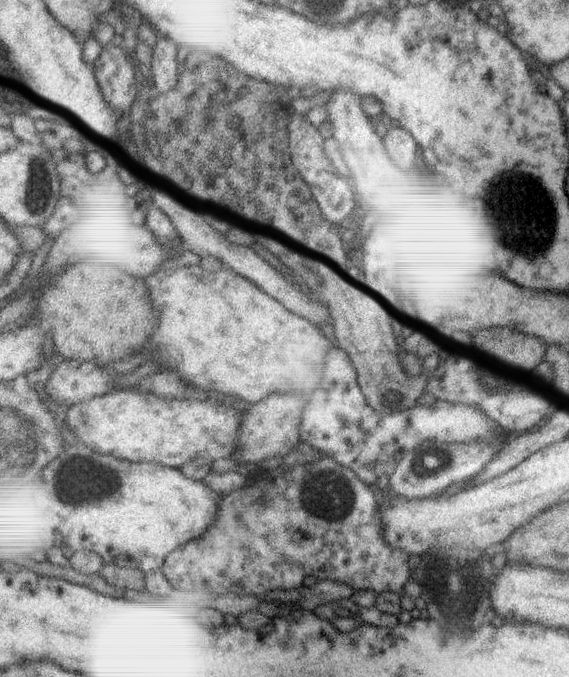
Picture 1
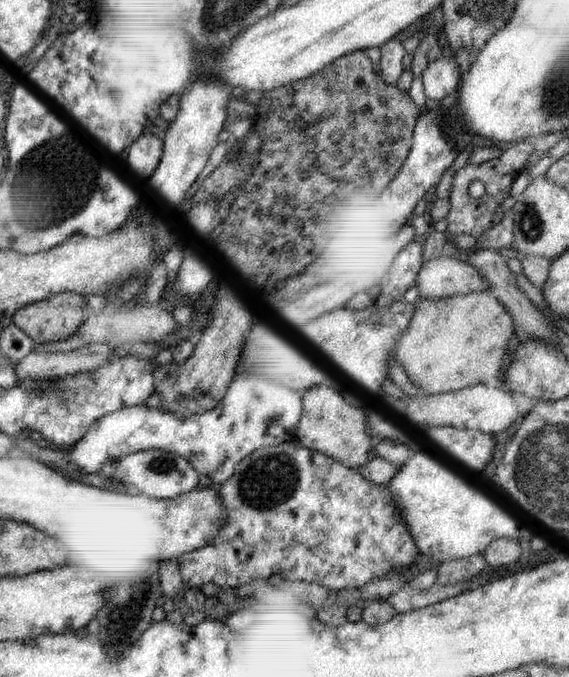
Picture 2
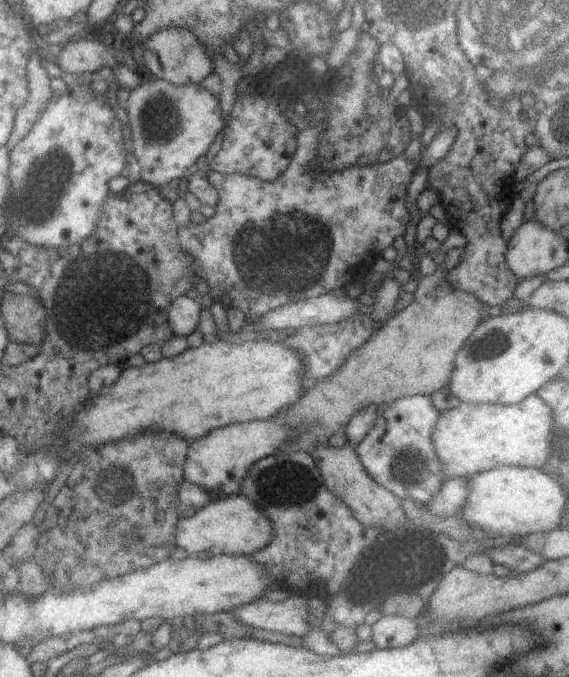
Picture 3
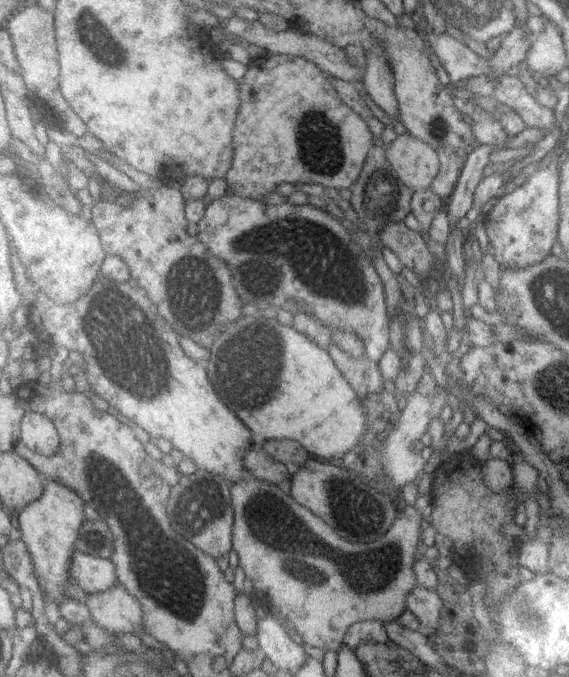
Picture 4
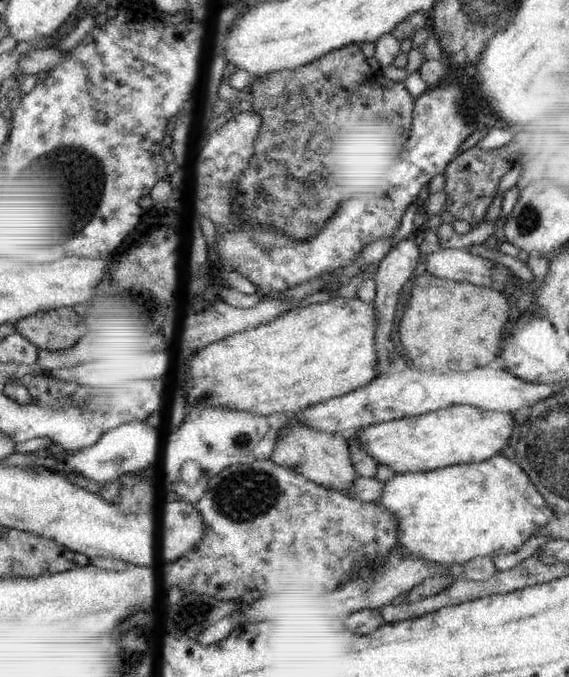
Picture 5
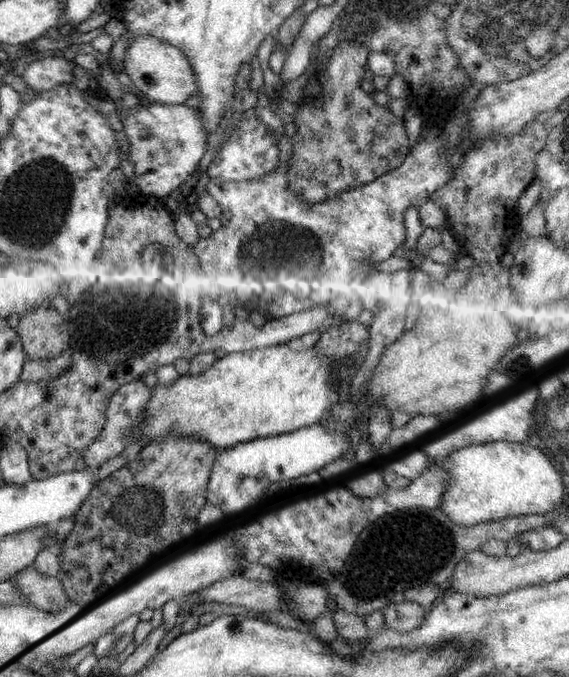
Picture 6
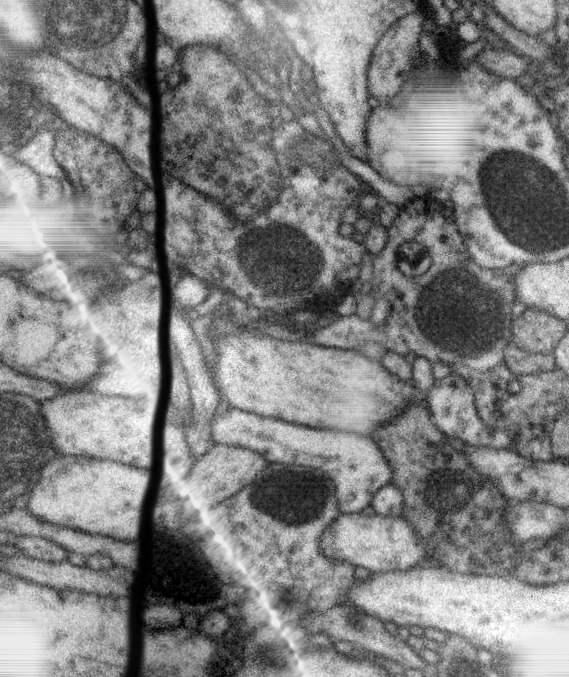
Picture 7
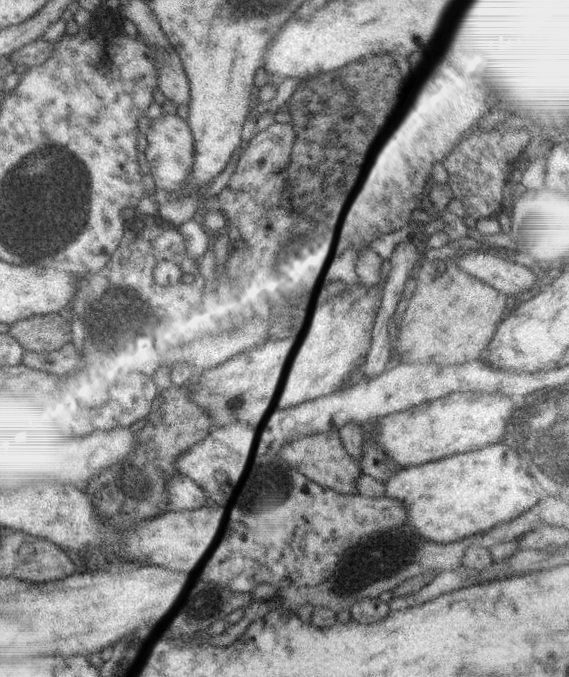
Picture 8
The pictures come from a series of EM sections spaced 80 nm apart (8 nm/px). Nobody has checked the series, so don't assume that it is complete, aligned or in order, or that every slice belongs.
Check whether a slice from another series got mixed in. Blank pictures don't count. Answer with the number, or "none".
4

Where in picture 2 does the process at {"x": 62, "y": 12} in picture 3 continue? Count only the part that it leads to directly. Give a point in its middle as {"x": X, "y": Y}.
{"x": 9, "y": 29}

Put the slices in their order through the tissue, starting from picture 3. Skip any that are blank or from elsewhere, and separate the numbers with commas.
3, 6, 7, 8, 5, 2, 1

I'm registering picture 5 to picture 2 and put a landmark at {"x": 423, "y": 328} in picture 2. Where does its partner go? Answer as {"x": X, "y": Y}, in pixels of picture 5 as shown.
{"x": 427, "y": 313}

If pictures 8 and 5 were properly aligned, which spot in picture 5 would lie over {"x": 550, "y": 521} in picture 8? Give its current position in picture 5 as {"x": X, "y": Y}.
{"x": 555, "y": 537}

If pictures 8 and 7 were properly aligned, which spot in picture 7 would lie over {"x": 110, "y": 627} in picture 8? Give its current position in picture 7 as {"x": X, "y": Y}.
{"x": 479, "y": 627}

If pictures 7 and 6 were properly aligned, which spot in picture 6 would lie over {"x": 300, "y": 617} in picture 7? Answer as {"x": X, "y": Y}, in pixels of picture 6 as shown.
{"x": 258, "y": 587}

